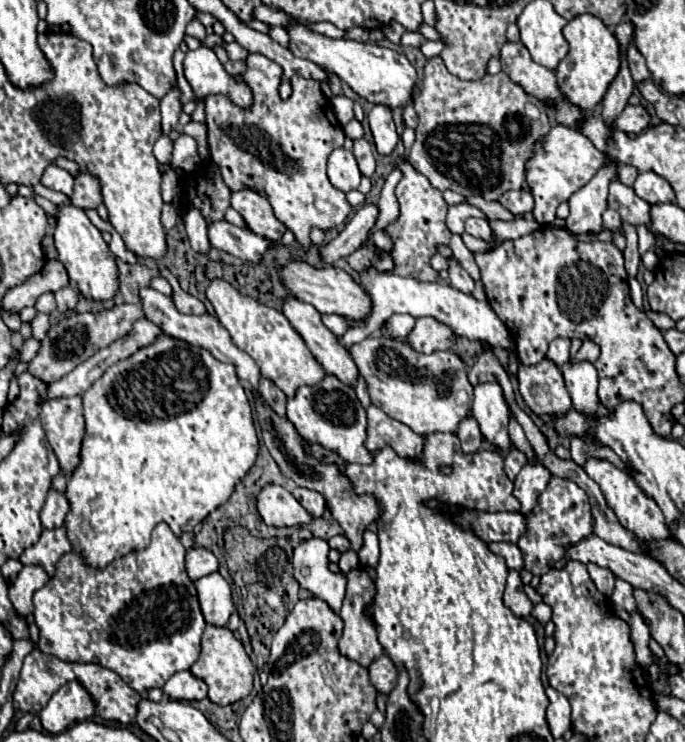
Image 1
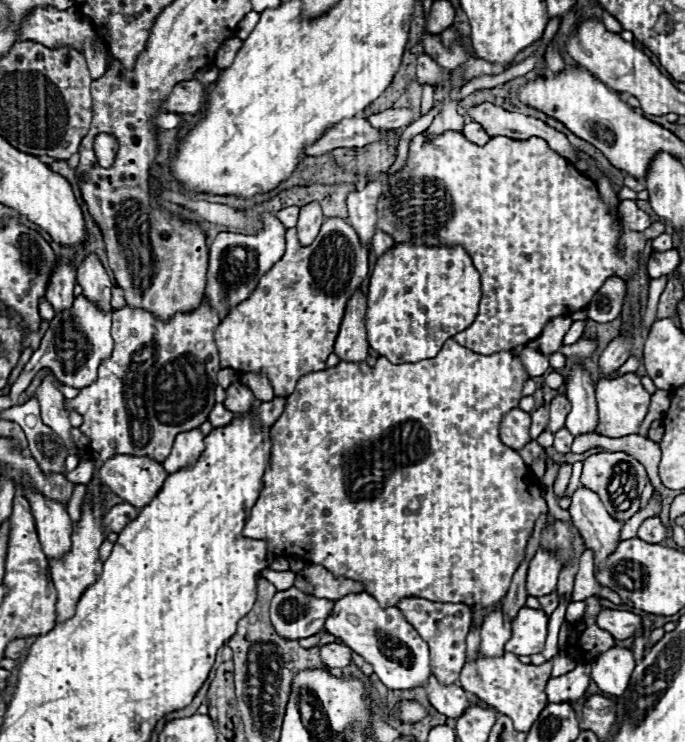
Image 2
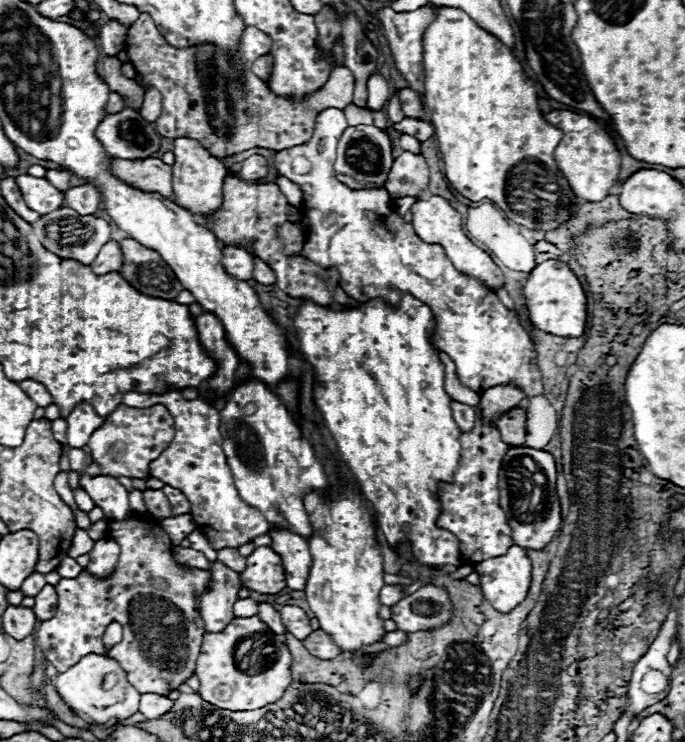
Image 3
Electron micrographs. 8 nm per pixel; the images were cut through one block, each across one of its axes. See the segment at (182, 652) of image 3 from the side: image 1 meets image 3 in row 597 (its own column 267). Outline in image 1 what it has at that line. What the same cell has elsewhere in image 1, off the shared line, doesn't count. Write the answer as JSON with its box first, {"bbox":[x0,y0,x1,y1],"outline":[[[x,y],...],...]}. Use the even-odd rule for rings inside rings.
{"bbox":[204,54,352,248],"outline":[[[250,54],[246,58],[246,64],[248,64],[248,70],[236,78],[248,82],[248,86],[254,94],[254,104],[250,110],[242,110],[242,108],[234,106],[222,94],[204,98],[210,158],[220,168],[222,178],[232,192],[250,188],[250,190],[262,194],[270,202],[274,216],[296,234],[296,240],[304,248],[308,248],[312,244],[308,238],[308,232],[312,226],[318,226],[322,230],[332,230],[332,228],[340,226],[342,222],[346,222],[346,218],[352,210],[352,206],[346,200],[346,194],[342,194],[342,190],[334,188],[332,182],[326,178],[328,156],[334,148],[344,144],[344,130],[340,128],[340,124],[334,116],[334,110],[332,110],[328,98],[322,94],[320,84],[316,80],[292,76],[292,96],[284,102],[278,96],[282,68],[262,54]]]}

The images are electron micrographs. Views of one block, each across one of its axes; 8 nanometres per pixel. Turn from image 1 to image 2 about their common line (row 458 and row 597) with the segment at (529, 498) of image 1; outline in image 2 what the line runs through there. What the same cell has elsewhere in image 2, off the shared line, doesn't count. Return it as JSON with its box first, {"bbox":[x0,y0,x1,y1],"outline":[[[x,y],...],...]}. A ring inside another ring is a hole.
{"bbox":[526,550,560,598],"outline":[[[538,550],[534,554],[534,558],[530,560],[530,568],[528,568],[528,578],[526,578],[528,596],[540,598],[540,596],[554,592],[558,574],[560,574],[558,560],[554,560],[554,556],[550,556],[550,552]]]}

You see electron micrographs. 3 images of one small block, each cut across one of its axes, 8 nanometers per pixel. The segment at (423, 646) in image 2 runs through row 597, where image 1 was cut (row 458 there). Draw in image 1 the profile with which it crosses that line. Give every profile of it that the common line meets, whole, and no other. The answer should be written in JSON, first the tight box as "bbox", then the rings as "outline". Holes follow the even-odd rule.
{"bbox":[286,374,372,464],"outline":[[[326,374],[324,380],[320,380],[314,386],[302,386],[296,390],[294,398],[288,398],[288,410],[286,418],[294,422],[294,428],[298,434],[302,434],[304,440],[316,442],[328,450],[334,450],[338,456],[342,456],[346,462],[358,462],[368,464],[372,462],[372,454],[364,448],[366,440],[366,412],[360,406],[354,390],[334,378],[332,374]]]}

